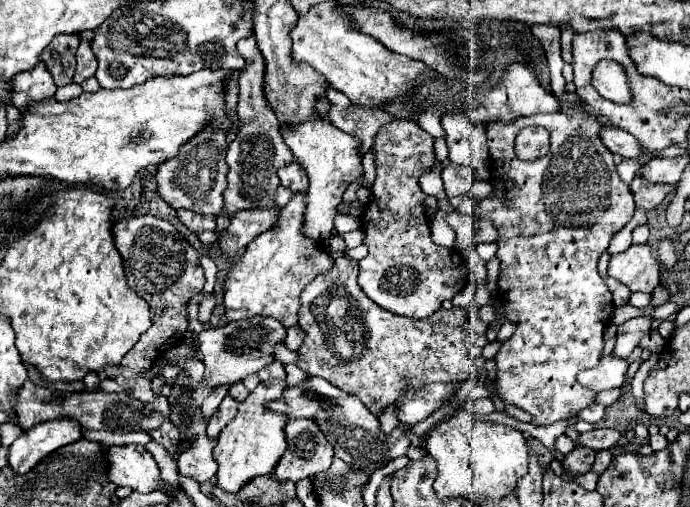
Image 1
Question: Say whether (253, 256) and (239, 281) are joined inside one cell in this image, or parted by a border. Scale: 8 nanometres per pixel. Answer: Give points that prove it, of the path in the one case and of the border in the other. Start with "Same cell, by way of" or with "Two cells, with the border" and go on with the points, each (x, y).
Same cell, by way of (248, 269)

